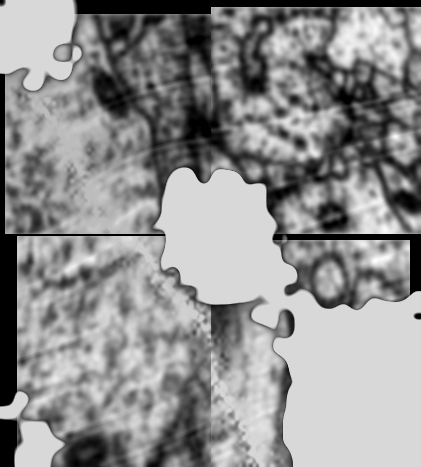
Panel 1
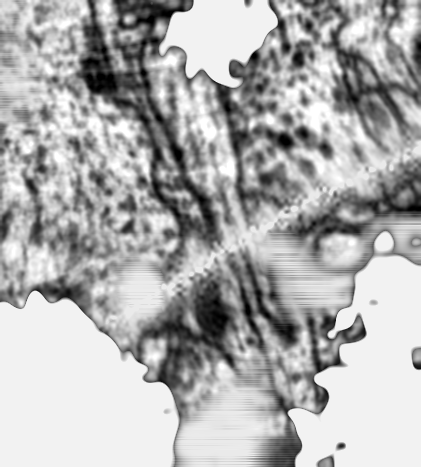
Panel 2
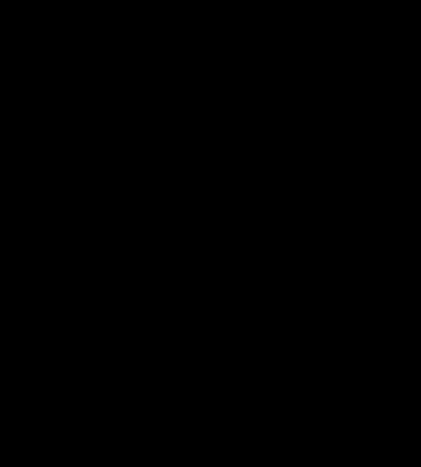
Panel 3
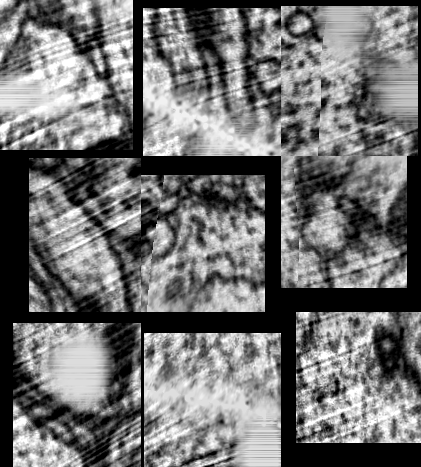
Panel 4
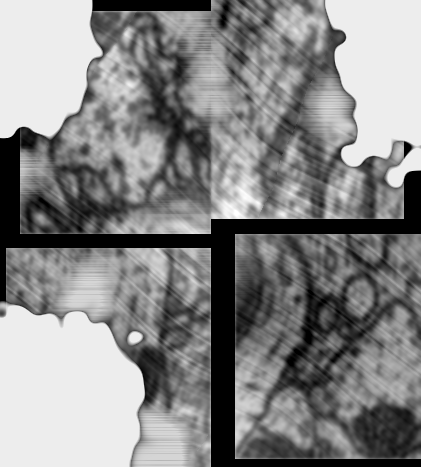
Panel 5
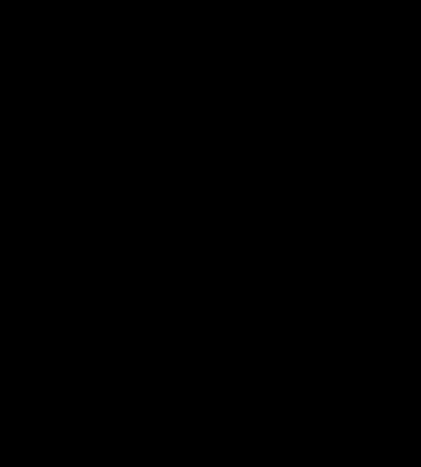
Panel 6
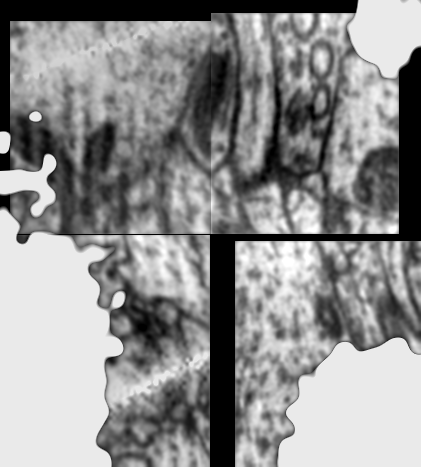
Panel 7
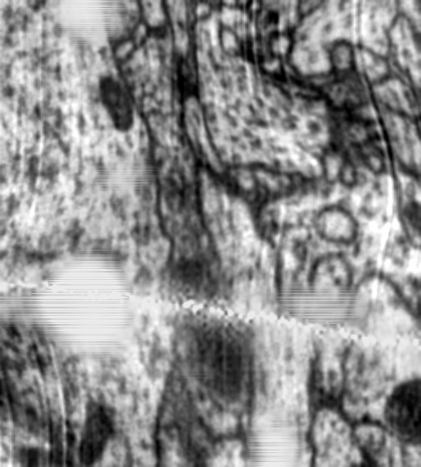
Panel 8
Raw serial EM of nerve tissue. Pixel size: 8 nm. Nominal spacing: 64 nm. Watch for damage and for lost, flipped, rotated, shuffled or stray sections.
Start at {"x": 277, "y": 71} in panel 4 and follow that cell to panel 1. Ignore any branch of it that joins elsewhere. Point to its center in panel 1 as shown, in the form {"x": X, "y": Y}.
{"x": 253, "y": 169}

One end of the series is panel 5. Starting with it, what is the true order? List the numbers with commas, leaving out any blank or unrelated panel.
5, 8, 1, 7, 2, 4

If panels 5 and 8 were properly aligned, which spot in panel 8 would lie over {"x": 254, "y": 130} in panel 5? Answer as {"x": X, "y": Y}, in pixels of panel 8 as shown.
{"x": 148, "y": 388}

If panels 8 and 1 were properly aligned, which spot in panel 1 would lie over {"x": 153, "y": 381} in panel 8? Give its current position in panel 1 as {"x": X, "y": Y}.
{"x": 167, "y": 399}

